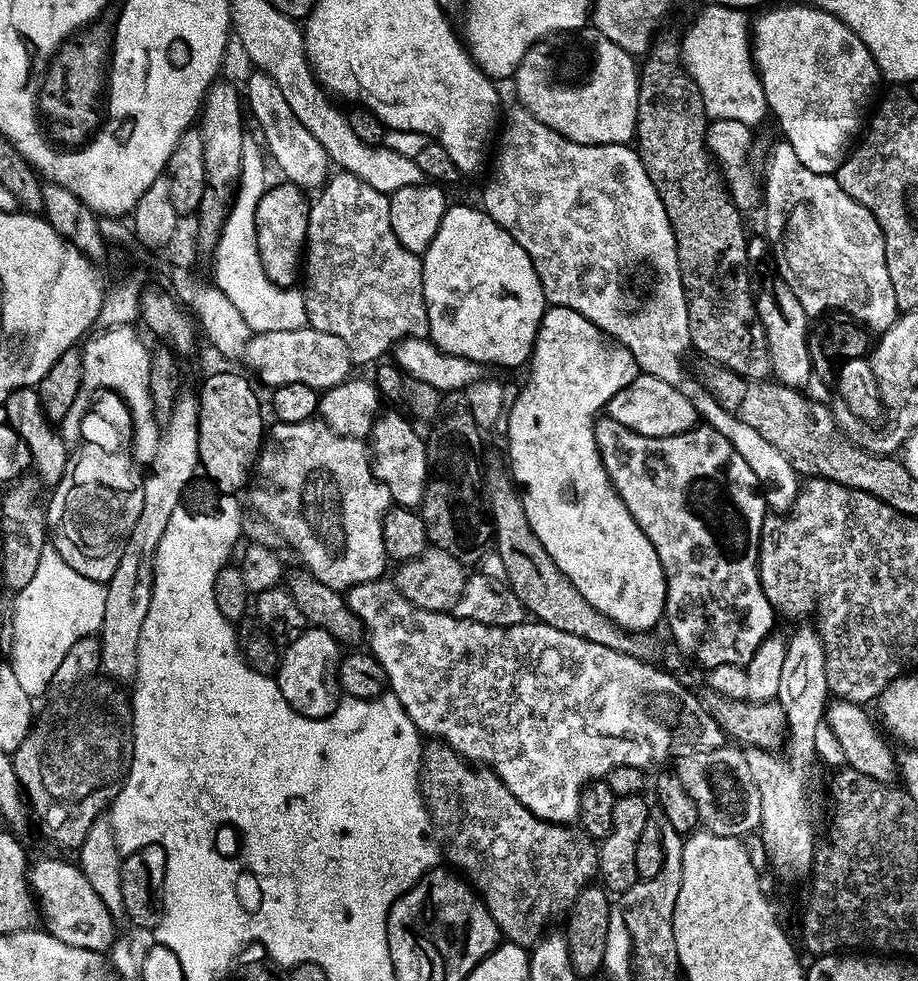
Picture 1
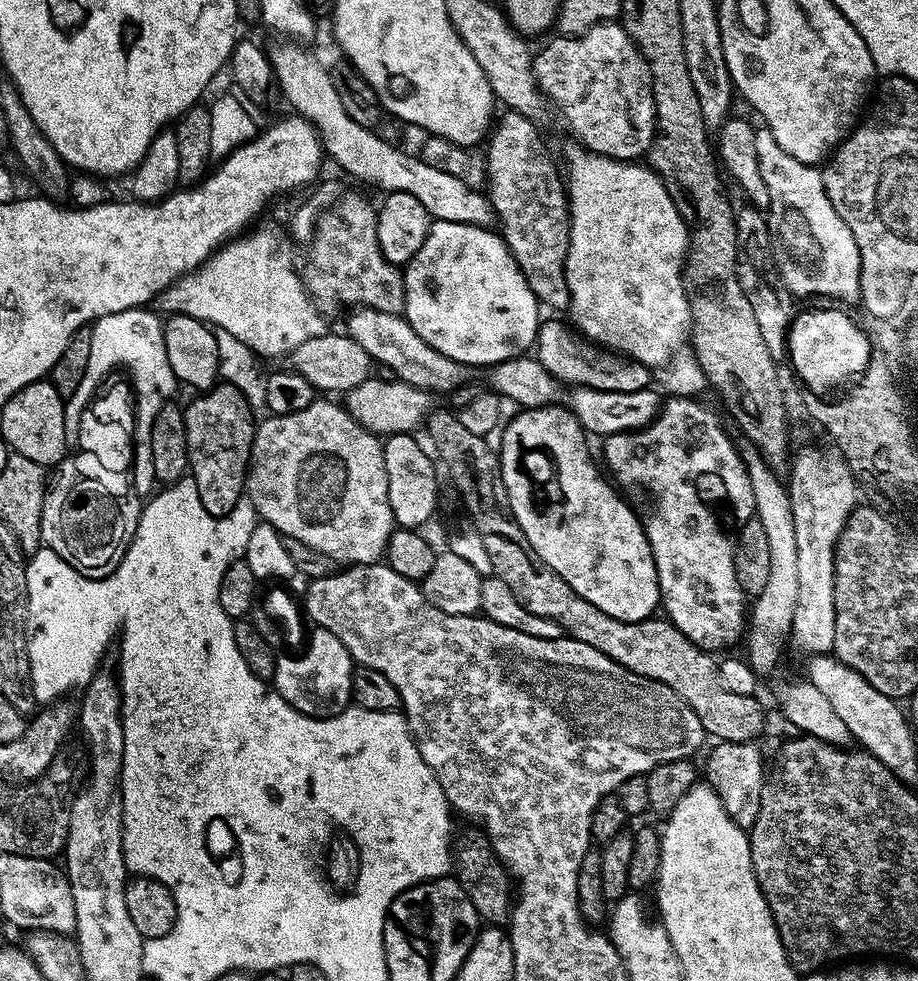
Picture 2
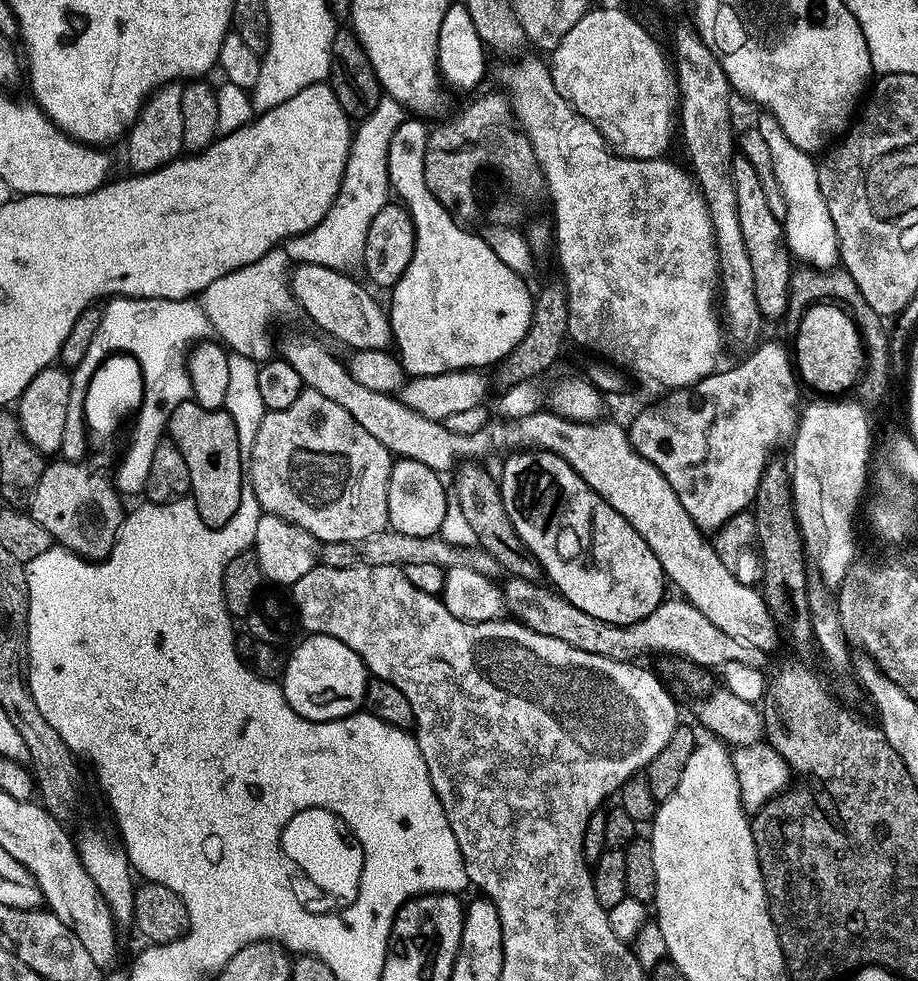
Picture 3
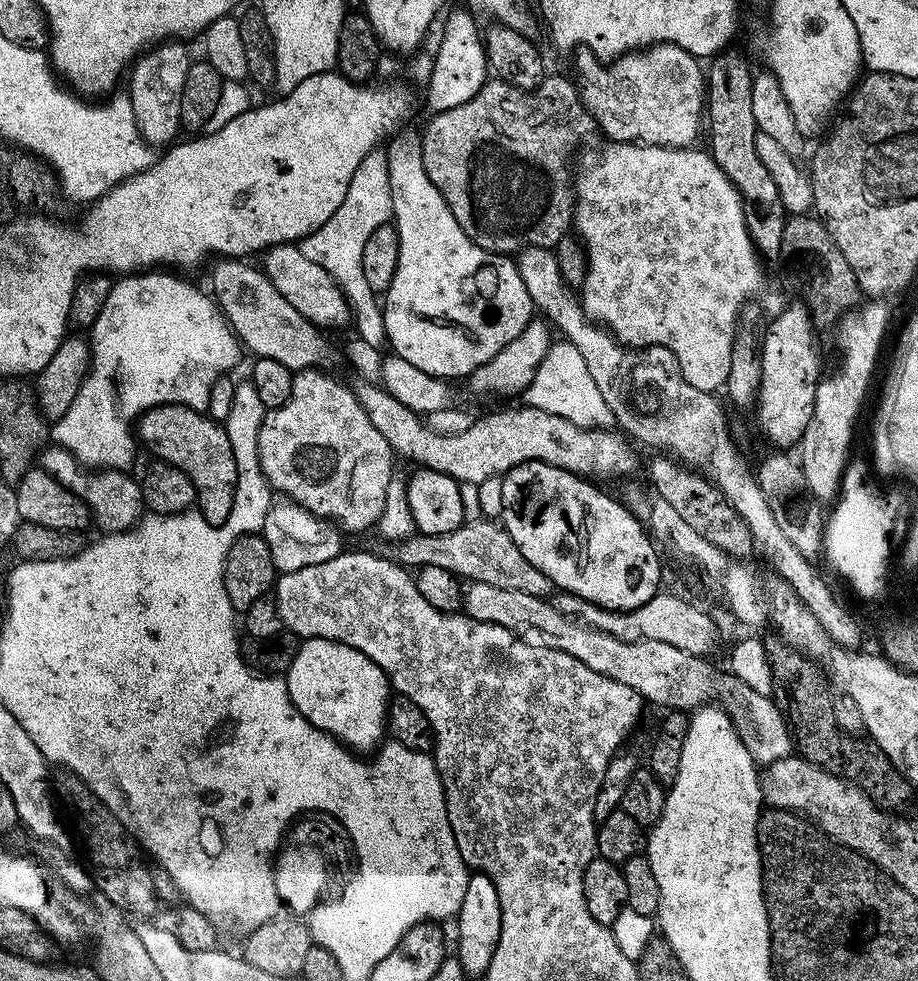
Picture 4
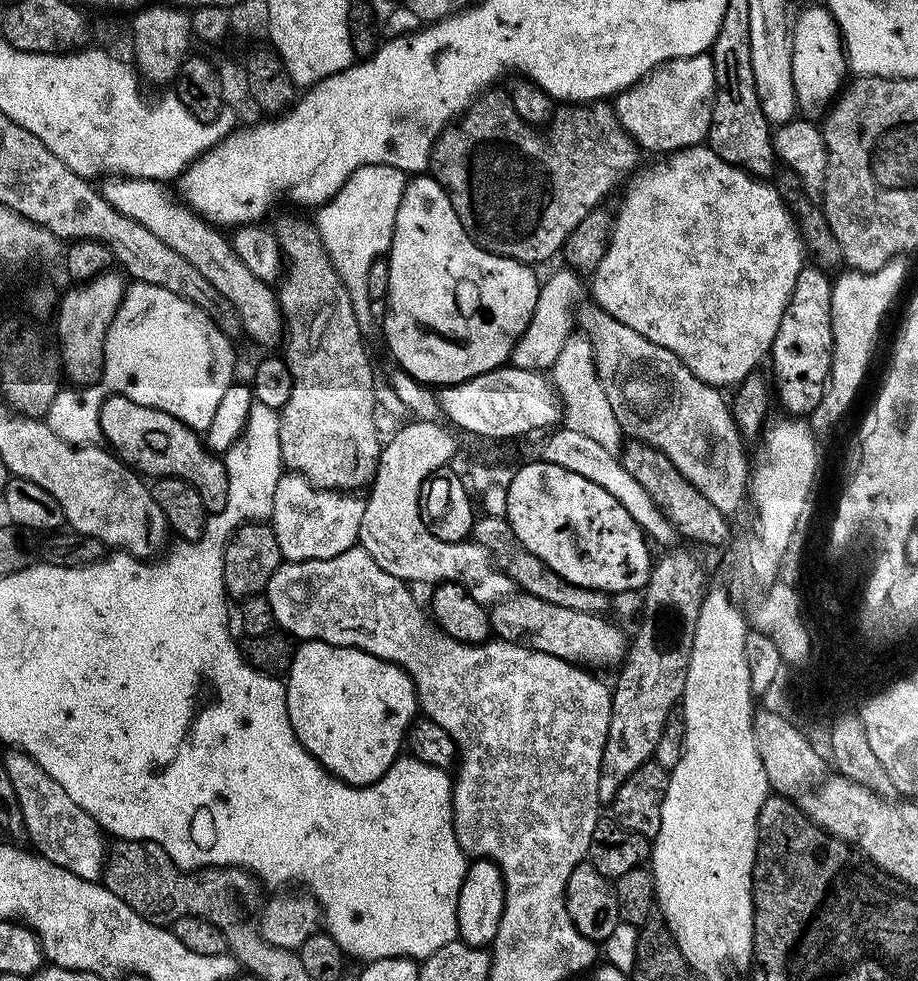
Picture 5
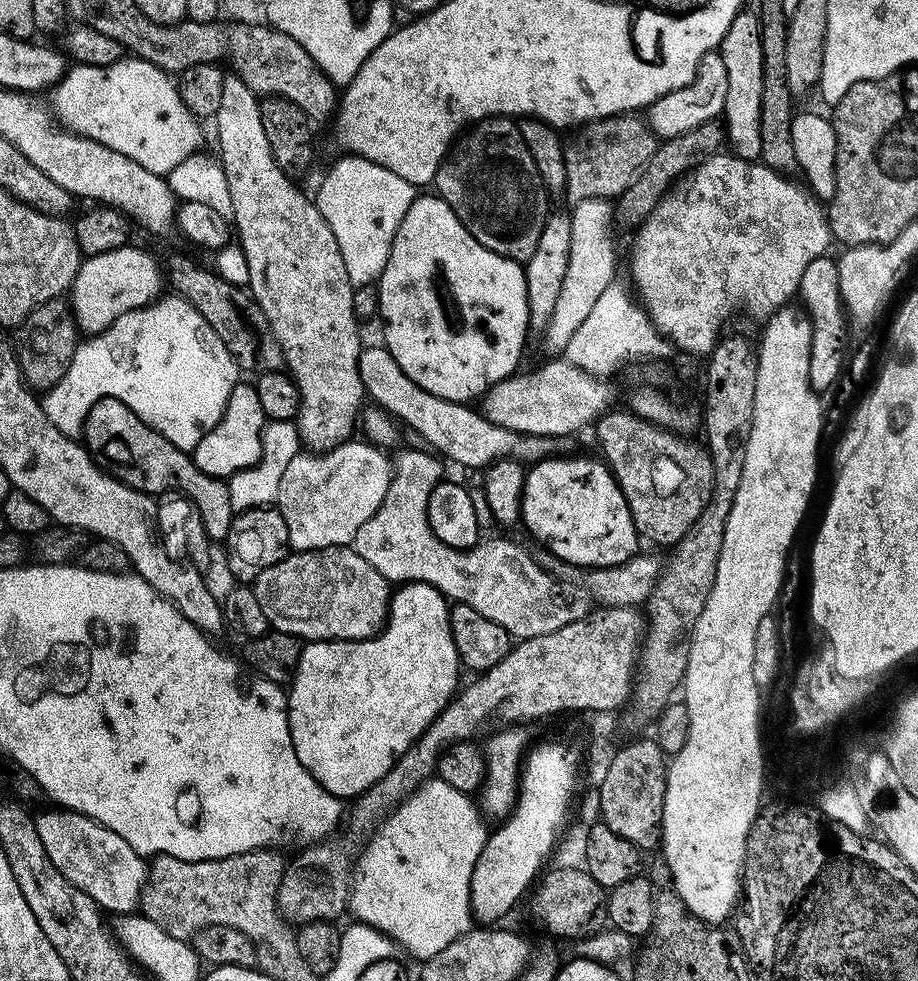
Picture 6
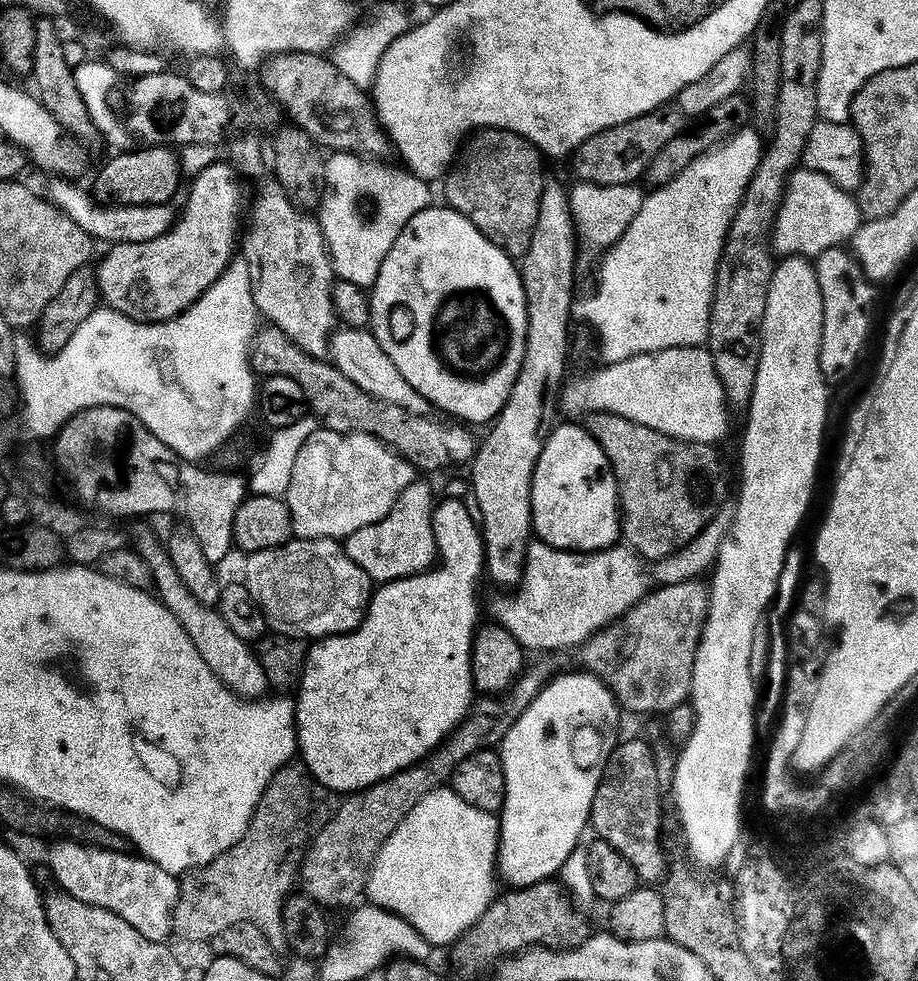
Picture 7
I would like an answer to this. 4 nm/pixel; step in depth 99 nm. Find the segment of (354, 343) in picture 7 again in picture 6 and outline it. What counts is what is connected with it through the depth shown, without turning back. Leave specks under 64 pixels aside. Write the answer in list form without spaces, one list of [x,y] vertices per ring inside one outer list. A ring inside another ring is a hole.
[[[377,346],[377,348],[365,347],[361,351],[360,377],[364,383],[365,393],[371,399],[373,396],[376,399],[373,401],[383,408],[389,416],[395,418],[401,425],[409,424],[429,444],[425,445],[439,453],[445,461],[453,460],[454,463],[461,464],[464,468],[484,470],[496,460],[518,460],[531,466],[540,463],[541,460],[556,458],[569,451],[568,443],[570,443],[570,440],[567,436],[527,436],[524,432],[515,432],[490,422],[485,419],[481,411],[476,409],[475,412],[472,409],[475,407],[468,404],[459,404],[446,398],[438,398],[434,394],[422,390],[422,386],[418,386],[418,382],[406,378],[406,370],[402,370],[402,366],[398,366],[398,362],[394,362],[394,358],[388,353],[388,349],[383,346]]]

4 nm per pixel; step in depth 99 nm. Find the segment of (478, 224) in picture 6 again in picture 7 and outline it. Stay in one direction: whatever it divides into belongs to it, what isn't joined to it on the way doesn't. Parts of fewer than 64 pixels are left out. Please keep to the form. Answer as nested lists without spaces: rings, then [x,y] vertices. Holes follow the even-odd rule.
[[[481,128],[467,137],[443,177],[443,203],[462,213],[507,256],[522,257],[538,222],[540,190],[546,179],[540,173],[540,160],[542,153],[526,138],[505,128]]]

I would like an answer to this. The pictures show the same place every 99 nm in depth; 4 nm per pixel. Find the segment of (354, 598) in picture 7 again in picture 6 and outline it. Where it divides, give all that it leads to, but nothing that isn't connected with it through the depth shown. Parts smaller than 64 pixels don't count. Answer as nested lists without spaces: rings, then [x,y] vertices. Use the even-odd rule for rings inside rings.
[[[351,546],[343,548],[319,548],[309,552],[293,551],[285,560],[262,570],[251,585],[258,603],[266,614],[269,625],[275,631],[299,636],[301,641],[313,640],[370,640],[388,618],[390,582],[366,558],[356,553]]]

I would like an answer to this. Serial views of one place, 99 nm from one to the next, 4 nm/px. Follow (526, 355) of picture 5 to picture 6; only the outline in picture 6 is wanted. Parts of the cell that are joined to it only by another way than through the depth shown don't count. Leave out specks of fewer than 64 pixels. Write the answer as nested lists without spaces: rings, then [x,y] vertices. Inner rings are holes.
[[[586,198],[577,201],[570,210],[572,225],[570,226],[570,262],[566,265],[566,279],[562,282],[562,290],[558,293],[558,302],[554,305],[554,314],[550,314],[550,322],[544,328],[542,339],[549,357],[556,358],[570,346],[570,338],[586,322],[590,310],[594,310],[594,302],[602,298],[606,289],[613,287],[616,276],[616,244],[612,241],[614,229],[614,204],[612,200],[602,198]]]

